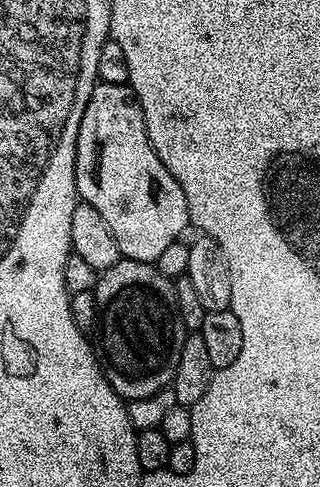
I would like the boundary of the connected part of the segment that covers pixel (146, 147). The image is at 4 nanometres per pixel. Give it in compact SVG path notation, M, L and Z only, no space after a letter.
M100 83L92 90L76 140L76 195L83 204L94 207L102 215L106 227L110 227L110 235L114 235L114 243L118 243L121 258L129 261L154 263L166 247L181 240L180 232L189 228L186 195L178 179L158 159L148 138L142 107L128 85Z

